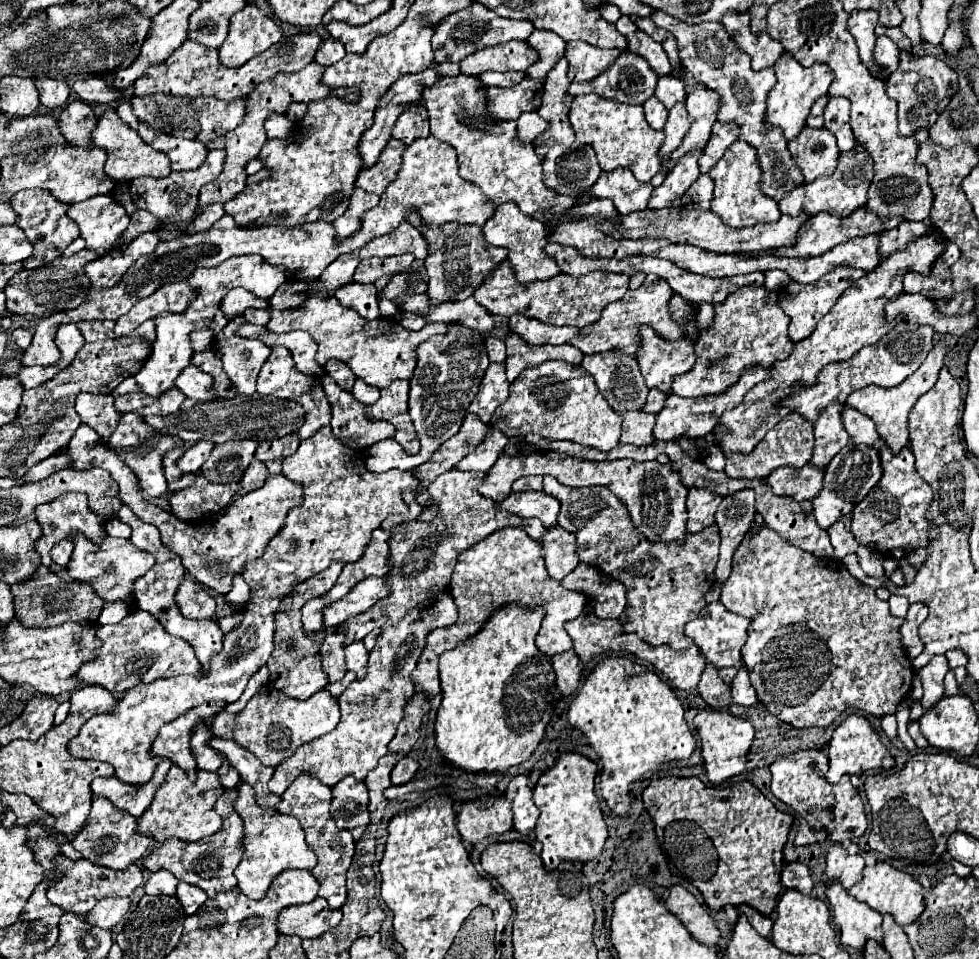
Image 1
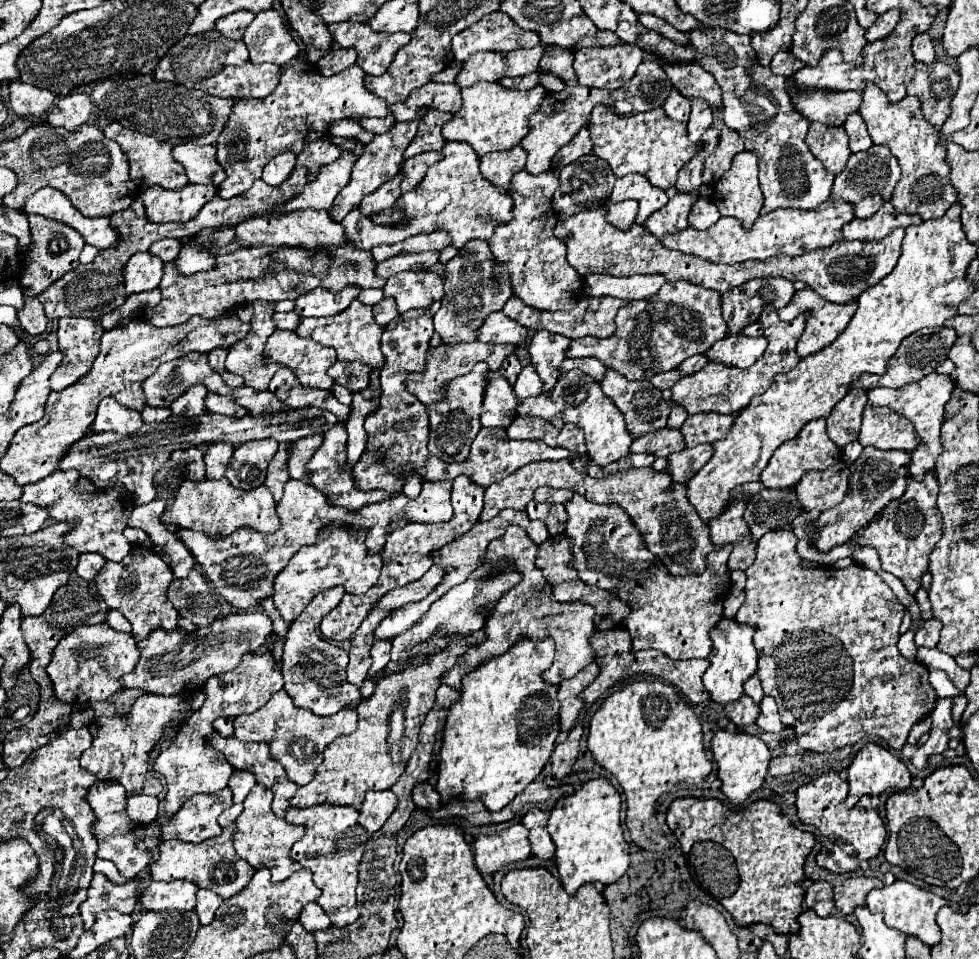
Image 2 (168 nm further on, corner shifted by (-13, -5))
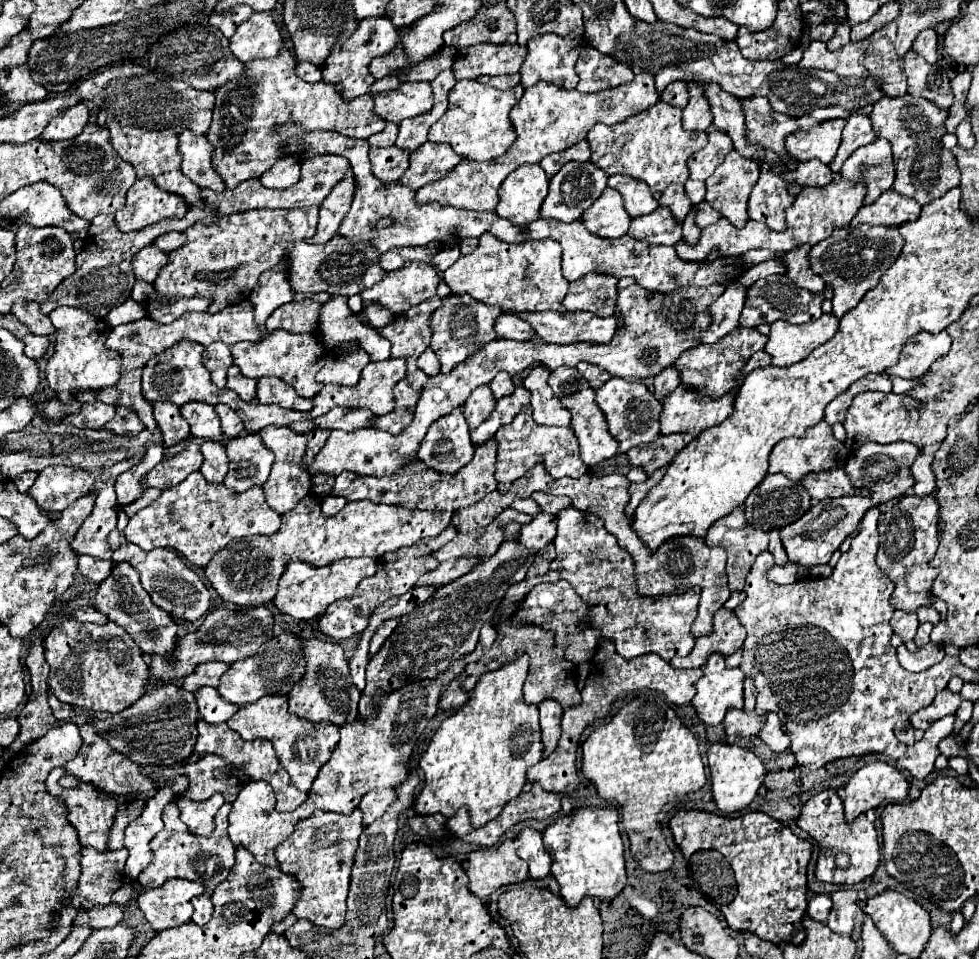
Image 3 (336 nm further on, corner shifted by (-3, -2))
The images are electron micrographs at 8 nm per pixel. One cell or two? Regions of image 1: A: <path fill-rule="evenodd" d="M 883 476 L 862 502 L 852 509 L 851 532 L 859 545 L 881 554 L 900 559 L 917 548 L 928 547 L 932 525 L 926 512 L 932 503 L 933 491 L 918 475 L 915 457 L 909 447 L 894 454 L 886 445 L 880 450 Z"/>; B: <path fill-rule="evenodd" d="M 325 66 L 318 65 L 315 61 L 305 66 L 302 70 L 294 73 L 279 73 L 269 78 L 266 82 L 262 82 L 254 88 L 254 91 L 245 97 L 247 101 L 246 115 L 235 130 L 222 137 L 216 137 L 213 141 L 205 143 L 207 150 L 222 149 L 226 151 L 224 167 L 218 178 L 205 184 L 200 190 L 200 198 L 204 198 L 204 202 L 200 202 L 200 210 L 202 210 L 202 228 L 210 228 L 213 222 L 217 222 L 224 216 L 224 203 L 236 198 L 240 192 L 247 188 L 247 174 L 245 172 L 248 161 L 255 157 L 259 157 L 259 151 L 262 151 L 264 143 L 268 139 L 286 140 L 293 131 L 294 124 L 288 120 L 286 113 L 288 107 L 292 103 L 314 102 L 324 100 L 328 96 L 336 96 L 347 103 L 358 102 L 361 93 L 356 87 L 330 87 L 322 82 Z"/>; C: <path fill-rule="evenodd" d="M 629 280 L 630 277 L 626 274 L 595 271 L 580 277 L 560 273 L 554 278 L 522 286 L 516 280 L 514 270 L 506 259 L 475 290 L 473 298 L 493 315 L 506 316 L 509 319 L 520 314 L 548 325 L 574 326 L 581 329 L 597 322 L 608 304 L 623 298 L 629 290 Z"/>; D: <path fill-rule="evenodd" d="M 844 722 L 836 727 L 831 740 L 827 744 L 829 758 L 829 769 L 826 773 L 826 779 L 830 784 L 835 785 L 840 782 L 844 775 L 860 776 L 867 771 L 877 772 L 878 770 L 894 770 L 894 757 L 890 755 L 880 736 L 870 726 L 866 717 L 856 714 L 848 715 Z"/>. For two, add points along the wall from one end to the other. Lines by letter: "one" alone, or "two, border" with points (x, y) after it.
A: one
B: two, border (285, 115), (276, 112), (272, 113), (265, 120), (264, 129), (268, 138)
C: one
D: one

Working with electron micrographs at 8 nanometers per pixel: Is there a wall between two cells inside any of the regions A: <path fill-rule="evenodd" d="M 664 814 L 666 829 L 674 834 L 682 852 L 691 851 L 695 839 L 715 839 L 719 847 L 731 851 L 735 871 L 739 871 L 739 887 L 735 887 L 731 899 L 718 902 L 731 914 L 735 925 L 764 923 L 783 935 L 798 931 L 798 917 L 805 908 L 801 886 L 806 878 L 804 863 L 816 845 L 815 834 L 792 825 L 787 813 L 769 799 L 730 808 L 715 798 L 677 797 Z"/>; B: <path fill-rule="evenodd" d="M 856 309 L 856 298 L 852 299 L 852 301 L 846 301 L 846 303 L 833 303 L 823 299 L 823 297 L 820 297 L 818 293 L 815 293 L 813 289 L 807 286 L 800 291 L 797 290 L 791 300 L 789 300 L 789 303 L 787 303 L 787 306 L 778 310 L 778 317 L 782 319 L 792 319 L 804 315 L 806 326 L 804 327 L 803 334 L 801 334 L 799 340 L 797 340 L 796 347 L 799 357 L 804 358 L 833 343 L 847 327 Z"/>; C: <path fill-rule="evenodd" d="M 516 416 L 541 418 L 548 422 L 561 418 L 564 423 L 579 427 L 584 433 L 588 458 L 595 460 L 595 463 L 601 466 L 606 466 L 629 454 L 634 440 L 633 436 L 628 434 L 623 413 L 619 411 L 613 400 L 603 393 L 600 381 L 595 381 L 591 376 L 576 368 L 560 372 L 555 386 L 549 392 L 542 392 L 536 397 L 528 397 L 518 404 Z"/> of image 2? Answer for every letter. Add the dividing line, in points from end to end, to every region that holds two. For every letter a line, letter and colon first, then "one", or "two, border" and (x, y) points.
A: one
B: one
C: one

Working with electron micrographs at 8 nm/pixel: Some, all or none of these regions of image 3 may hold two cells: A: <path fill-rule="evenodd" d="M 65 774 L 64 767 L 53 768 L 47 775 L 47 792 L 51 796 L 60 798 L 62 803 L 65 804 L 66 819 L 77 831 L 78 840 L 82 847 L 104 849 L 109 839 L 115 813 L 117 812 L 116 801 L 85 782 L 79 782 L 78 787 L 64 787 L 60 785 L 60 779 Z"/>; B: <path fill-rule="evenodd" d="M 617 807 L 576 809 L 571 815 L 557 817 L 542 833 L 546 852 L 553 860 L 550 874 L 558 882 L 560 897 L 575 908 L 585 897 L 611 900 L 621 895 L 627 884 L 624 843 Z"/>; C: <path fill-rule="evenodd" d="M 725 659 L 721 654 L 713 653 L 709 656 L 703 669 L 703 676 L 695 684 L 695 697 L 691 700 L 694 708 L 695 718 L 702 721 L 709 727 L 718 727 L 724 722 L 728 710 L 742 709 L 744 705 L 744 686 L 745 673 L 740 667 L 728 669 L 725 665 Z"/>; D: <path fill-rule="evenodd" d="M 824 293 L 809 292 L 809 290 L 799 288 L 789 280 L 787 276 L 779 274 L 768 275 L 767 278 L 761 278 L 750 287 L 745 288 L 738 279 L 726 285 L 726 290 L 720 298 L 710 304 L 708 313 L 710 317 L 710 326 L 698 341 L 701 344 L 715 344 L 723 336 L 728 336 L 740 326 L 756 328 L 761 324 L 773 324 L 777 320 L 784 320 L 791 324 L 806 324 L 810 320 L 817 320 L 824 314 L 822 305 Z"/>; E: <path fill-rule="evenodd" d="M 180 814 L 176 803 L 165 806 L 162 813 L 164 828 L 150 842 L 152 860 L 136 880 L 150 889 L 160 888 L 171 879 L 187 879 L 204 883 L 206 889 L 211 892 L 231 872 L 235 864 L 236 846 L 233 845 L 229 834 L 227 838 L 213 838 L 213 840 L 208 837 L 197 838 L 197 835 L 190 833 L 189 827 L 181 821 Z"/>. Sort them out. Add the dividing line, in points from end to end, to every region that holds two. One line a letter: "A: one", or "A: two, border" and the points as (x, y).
A: one
B: one
C: one
D: two, border (747, 288), (738, 320), (740, 324)
E: one

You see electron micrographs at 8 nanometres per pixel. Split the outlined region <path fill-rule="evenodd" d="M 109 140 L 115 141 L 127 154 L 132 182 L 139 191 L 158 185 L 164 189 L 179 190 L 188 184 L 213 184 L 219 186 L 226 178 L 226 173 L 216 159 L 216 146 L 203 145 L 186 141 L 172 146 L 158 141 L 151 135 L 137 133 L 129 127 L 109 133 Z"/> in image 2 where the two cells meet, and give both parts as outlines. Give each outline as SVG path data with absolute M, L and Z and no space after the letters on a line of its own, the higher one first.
M129 127L109 133L109 140L119 144L119 147L127 154L131 180L139 191L154 185L172 190L179 190L188 185L183 167L180 166L180 163L176 163L172 156L172 145L170 143L158 141L158 138L151 137L151 135L143 135L143 132L137 133Z
M186 141L179 145L172 146L172 156L176 163L183 167L184 175L188 179L188 184L213 184L219 186L226 178L226 173L216 159L216 146L203 145Z

